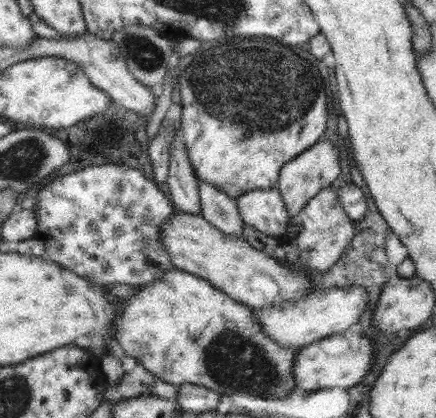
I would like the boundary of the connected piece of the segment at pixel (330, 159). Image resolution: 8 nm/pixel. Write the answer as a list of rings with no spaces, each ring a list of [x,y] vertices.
[[[320,140],[311,148],[304,150],[304,153],[288,161],[280,169],[276,187],[280,189],[280,197],[284,198],[284,205],[290,216],[294,217],[298,214],[306,203],[323,188],[330,187],[332,182],[338,182],[341,172],[340,150],[338,146],[334,146],[332,140]]]

